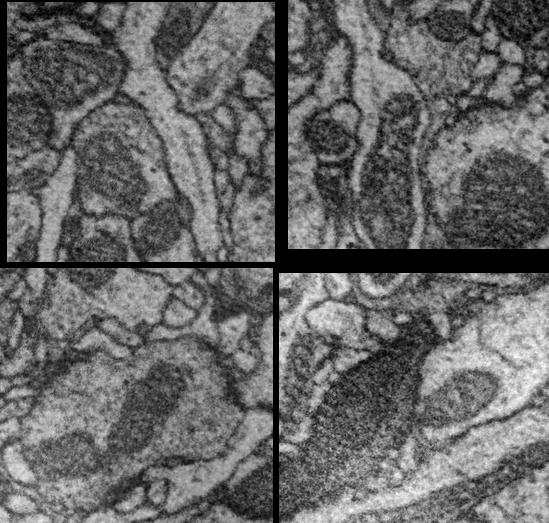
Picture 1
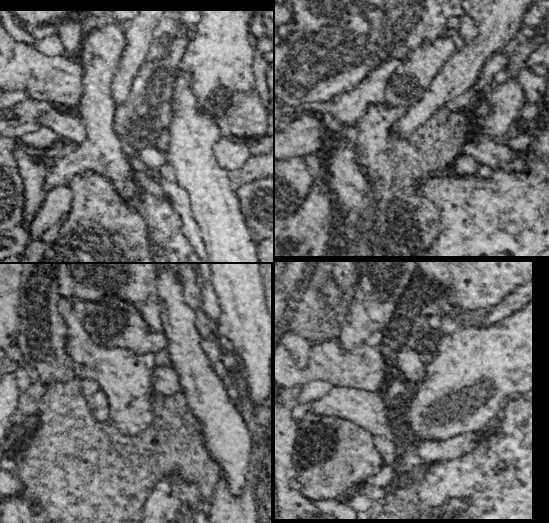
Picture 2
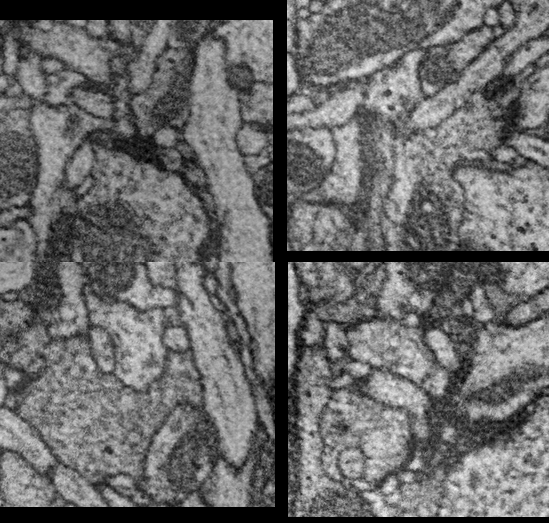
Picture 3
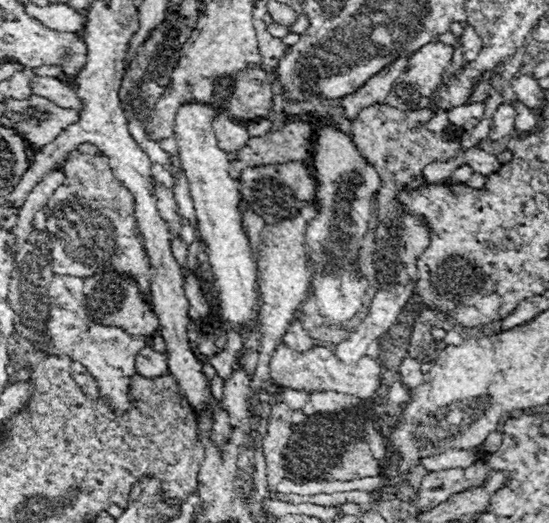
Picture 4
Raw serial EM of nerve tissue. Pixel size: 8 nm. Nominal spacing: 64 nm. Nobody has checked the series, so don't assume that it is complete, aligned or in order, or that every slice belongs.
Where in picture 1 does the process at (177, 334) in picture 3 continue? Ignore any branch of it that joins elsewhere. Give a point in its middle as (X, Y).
(176, 315)

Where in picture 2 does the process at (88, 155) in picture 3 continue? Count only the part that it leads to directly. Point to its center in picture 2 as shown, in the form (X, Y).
(59, 203)

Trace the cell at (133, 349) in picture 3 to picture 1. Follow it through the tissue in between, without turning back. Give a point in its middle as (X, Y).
(96, 279)

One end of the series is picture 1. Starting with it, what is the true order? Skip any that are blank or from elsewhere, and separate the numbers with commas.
1, 4, 2, 3

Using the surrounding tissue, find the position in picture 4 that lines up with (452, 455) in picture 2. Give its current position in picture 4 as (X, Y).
(450, 466)

